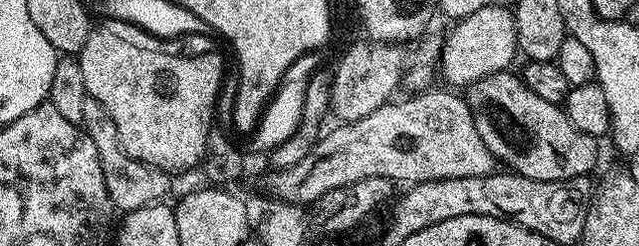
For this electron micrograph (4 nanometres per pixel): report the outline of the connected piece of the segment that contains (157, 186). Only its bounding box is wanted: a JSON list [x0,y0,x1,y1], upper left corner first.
[82,96,171,214]

